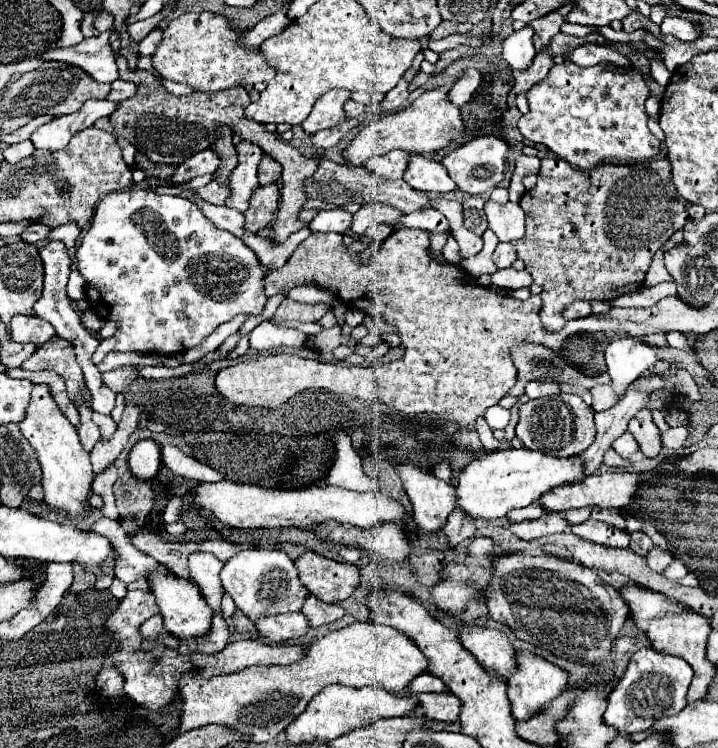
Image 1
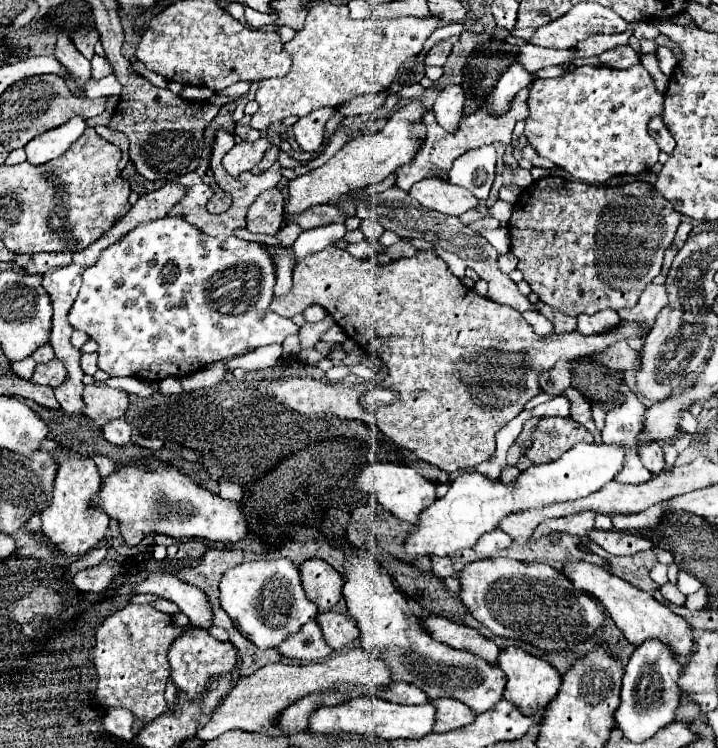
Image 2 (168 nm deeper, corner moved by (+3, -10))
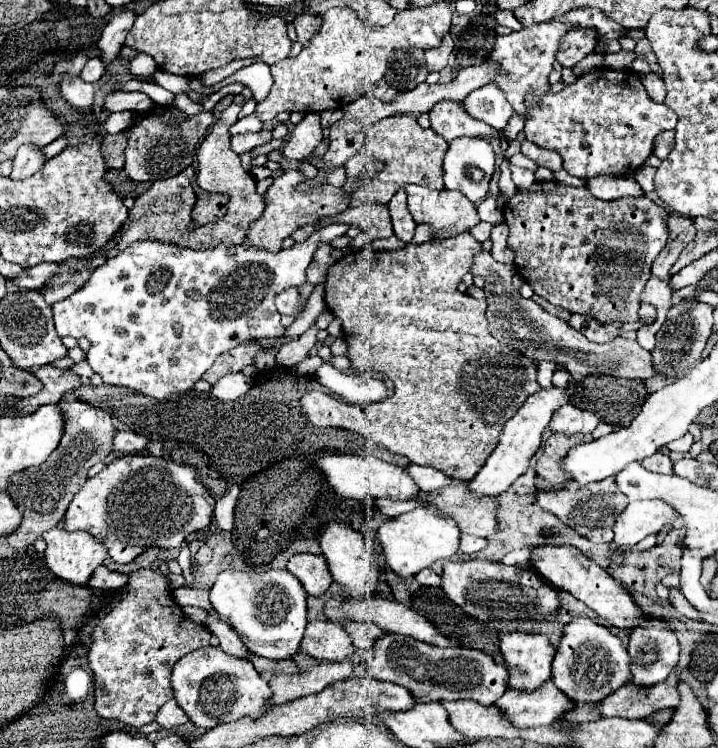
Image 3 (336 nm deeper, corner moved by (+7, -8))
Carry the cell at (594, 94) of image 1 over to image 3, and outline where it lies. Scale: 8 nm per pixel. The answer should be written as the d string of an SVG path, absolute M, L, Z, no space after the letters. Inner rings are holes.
M596 69L580 75L560 93L548 89L540 99L526 95L530 117L526 119L526 139L542 149L556 151L564 159L564 169L580 179L598 175L626 175L644 165L652 155L654 137L674 129L676 115L662 103L648 97L640 77L632 71Z

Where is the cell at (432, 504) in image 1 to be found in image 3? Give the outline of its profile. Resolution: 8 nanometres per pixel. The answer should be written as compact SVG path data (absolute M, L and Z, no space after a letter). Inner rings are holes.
M324 455L318 461L318 467L324 471L328 483L342 497L350 499L392 499L408 501L420 493L420 487L408 475L406 469L376 459L374 455Z

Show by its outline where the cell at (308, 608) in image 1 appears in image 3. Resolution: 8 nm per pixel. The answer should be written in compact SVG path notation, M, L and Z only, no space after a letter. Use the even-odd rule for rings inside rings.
M344 621L342 627L346 627L346 633L352 637L352 643L354 643L356 651L372 649L374 641L384 635L382 629L366 623L366 621Z

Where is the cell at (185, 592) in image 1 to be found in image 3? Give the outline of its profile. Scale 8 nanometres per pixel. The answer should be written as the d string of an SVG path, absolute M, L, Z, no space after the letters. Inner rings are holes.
M208 645L206 649L196 649L176 661L172 669L172 689L174 699L190 717L196 727L212 729L222 723L230 723L242 717L260 717L270 705L266 703L272 695L268 683L256 673L250 661L230 657L220 647Z

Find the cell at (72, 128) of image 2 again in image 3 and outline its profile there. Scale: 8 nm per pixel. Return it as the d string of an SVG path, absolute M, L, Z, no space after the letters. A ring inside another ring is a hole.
M22 145L14 157L14 171L10 173L12 179L26 179L34 175L46 163L44 147L38 149L36 145Z

